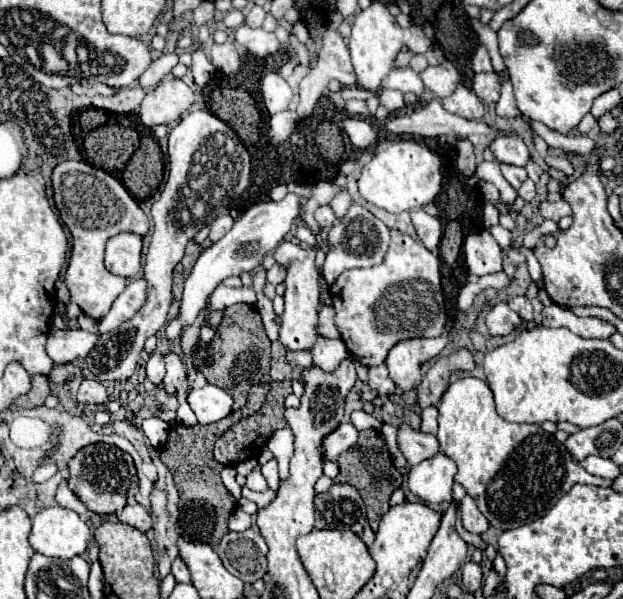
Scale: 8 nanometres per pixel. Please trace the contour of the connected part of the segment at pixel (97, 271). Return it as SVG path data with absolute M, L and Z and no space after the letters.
M85 161L59 163L53 171L53 189L55 205L61 213L61 219L73 235L73 253L65 273L65 283L71 291L71 301L75 301L85 315L101 319L127 285L127 279L117 277L105 269L105 243L109 237L123 231L145 235L149 231L149 219L123 183Z

